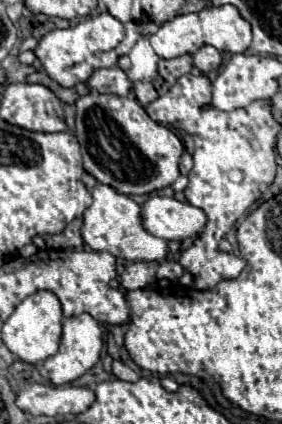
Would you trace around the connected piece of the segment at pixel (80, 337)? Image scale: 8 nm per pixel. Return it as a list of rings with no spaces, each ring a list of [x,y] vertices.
[[[79,314],[79,316],[67,318],[63,322],[63,336],[61,336],[59,352],[55,356],[49,356],[47,360],[43,360],[43,364],[39,366],[39,372],[43,378],[51,380],[57,386],[73,382],[97,364],[97,360],[101,358],[101,348],[103,348],[103,332],[101,332],[99,322],[93,316]]]

